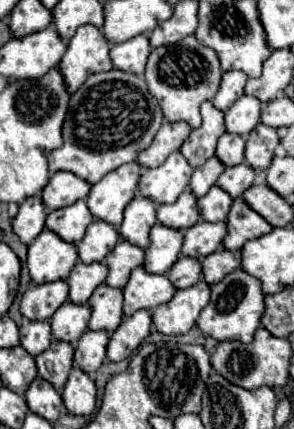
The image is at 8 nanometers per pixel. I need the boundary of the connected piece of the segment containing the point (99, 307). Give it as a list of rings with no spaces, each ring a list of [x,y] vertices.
[[[99,285],[93,295],[89,297],[89,307],[91,307],[91,319],[89,327],[91,331],[107,331],[113,333],[121,319],[123,319],[123,291],[113,289],[109,285]]]

